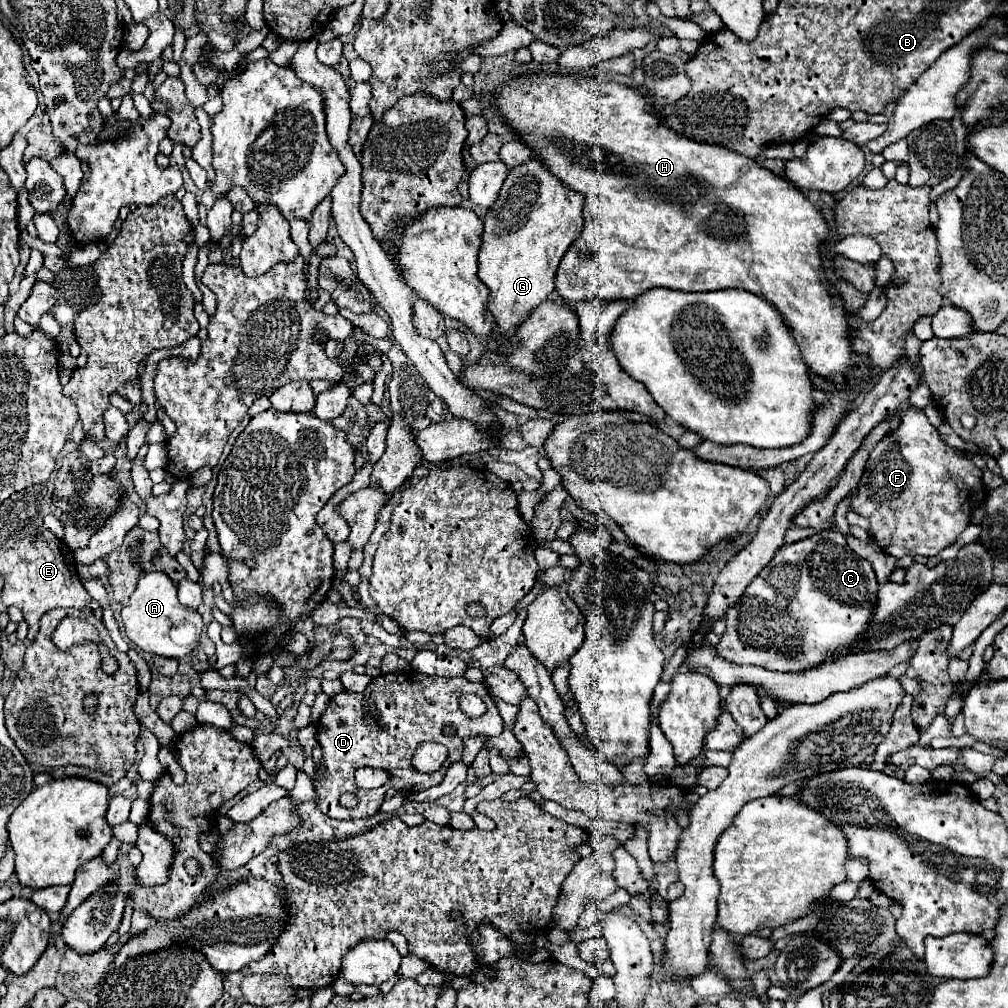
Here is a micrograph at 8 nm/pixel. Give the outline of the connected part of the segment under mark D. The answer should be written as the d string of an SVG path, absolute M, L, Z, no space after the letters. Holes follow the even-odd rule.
M388 673L374 677L362 693L342 691L330 699L328 709L322 713L316 725L316 739L322 747L322 761L326 765L326 775L322 775L322 783L316 787L318 791L318 807L326 815L334 819L364 819L378 813L384 795L388 789L418 793L422 789L430 789L440 785L446 769L462 759L464 739L466 737L496 737L502 733L502 717L494 699L488 695L482 683L470 683L464 677L454 679L438 679L426 677L420 673ZM464 693L474 693L486 703L486 713L480 719L466 717L458 707L458 697ZM454 725L454 733L446 735L444 729ZM424 741L442 743L448 749L448 759L434 773L422 773L412 767L414 751ZM360 767L376 767L384 769L390 779L372 791L358 789L354 783L354 771ZM342 793L354 793L358 797L356 809L346 809L340 805Z

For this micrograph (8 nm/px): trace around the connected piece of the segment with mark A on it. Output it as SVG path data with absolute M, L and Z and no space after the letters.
M160 571L142 575L136 591L130 595L128 603L122 607L120 617L124 621L128 639L136 643L142 651L148 651L152 655L178 659L178 657L190 655L198 647L198 639L202 631L202 617L196 611L186 609L178 603L176 585L172 583L168 575Z

